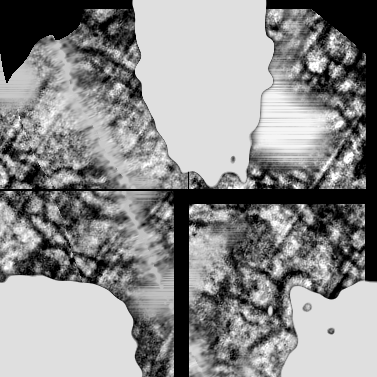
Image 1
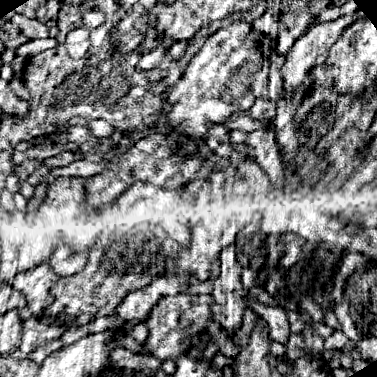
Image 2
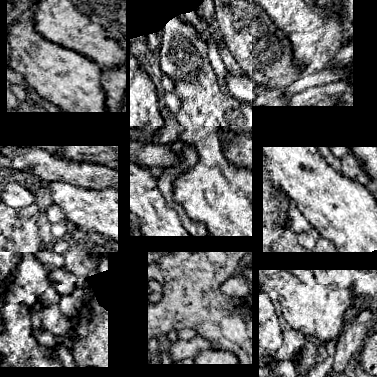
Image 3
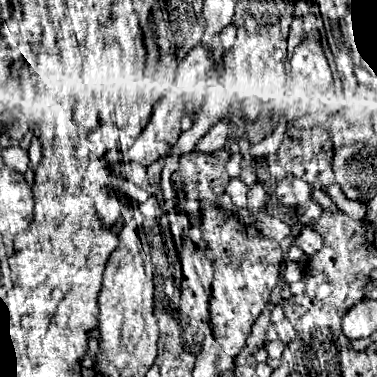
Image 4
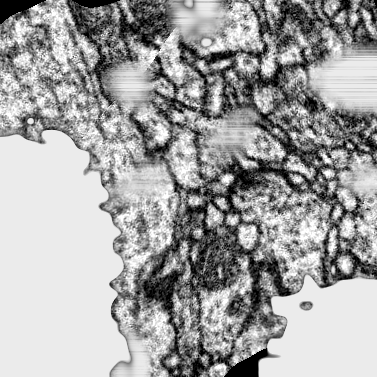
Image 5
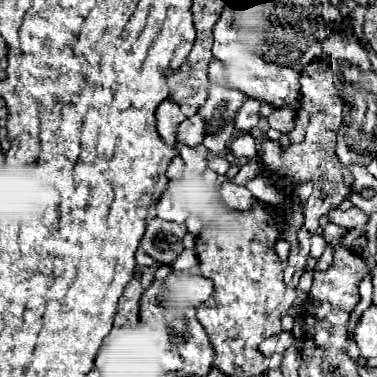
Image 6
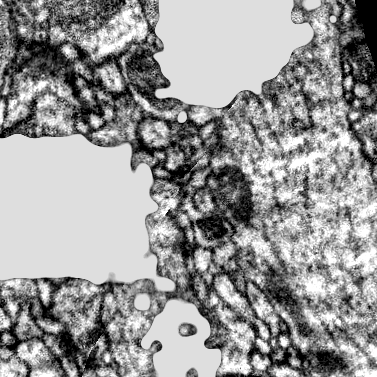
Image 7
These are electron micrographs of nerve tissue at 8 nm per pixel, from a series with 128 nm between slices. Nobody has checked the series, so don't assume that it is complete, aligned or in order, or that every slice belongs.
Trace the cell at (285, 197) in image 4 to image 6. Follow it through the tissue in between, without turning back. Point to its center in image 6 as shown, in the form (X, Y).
(354, 218)

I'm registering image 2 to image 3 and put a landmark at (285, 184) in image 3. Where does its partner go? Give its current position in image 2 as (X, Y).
(104, 316)

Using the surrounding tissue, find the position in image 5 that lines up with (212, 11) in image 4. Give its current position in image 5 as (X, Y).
(139, 50)

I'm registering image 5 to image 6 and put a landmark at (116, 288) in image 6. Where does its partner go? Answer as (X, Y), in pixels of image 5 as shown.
(172, 288)

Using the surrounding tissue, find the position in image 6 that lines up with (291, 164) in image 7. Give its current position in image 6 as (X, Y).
(74, 186)

